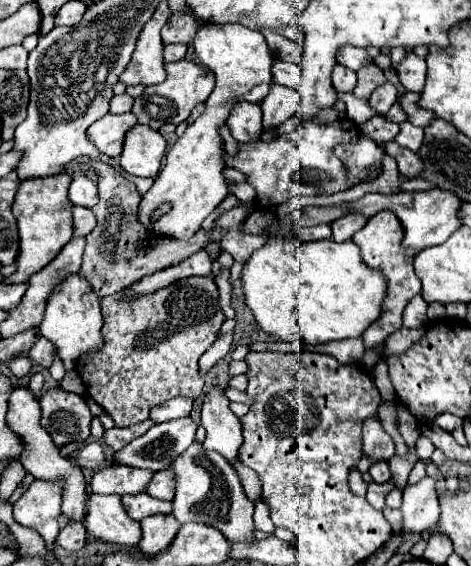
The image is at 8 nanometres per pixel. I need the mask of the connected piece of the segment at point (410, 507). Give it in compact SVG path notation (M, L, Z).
M425 476L421 482L407 486L403 490L403 526L405 532L423 532L431 530L437 524L439 504L435 478Z

